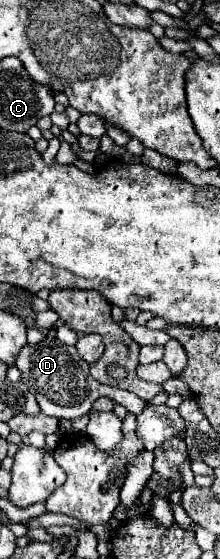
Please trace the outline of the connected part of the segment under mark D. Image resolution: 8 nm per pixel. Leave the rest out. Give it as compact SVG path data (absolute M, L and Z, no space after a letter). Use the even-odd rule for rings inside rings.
M44 339L34 347L26 345L16 359L16 367L22 371L22 383L36 397L42 413L56 419L76 419L90 413L92 403L98 397L110 397L134 415L140 415L140 411L144 411L144 407L148 405L144 399L140 399L130 391L108 387L92 379L88 363L80 359L80 355L76 353L76 347L68 347L58 339Z

